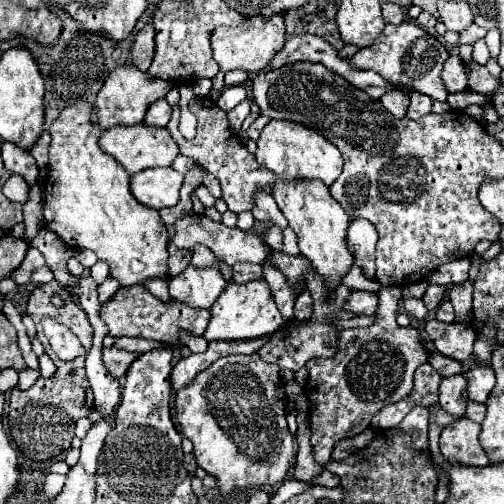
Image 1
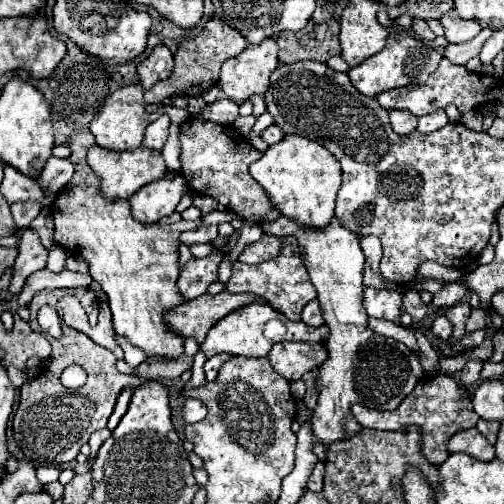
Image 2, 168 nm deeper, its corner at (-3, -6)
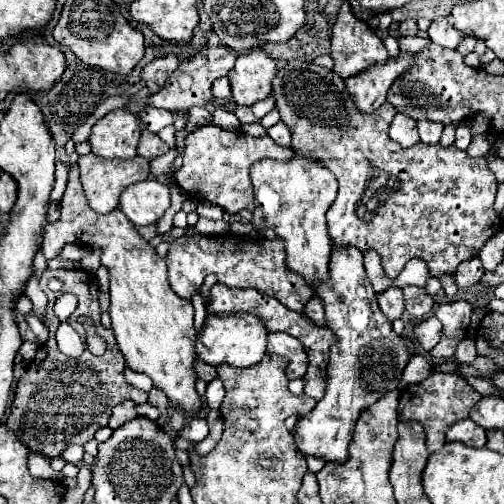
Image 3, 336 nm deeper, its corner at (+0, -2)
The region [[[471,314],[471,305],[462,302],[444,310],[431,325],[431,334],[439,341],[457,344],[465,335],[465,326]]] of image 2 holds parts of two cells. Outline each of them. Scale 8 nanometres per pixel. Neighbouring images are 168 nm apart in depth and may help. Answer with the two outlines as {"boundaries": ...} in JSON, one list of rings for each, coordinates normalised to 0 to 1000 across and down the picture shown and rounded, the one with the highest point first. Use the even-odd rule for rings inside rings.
{"boundaries":[[[[917,599],[881,615],[881,625],[899,645],[899,657],[887,681],[907,683],[923,665],[923,647],[935,623],[935,605]]],[[[879,623],[865,629],[855,645],[853,655],[855,663],[871,677],[887,677],[889,669],[893,669],[897,663],[899,645]]]]}

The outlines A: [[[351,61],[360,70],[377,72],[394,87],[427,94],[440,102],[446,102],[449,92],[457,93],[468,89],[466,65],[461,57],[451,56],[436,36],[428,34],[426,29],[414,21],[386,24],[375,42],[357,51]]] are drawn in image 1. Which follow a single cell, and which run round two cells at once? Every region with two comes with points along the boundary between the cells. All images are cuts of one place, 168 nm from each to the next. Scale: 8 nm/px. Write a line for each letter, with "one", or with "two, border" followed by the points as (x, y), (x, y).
A: two, border (450, 55), (443, 63), (441, 70), (441, 79), (448, 92)

